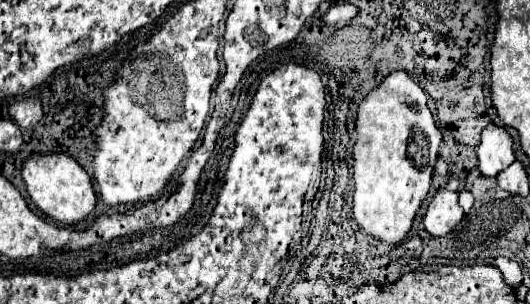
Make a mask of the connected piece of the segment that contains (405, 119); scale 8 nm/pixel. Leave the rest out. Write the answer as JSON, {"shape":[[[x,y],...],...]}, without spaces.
{"shape":[[[391,73],[377,89],[373,89],[357,111],[357,143],[353,147],[353,215],[361,229],[377,241],[383,241],[391,247],[401,245],[407,239],[407,233],[413,227],[415,215],[429,193],[431,175],[439,157],[439,147],[443,143],[443,133],[433,123],[433,115],[427,107],[425,91],[405,73]]]}

